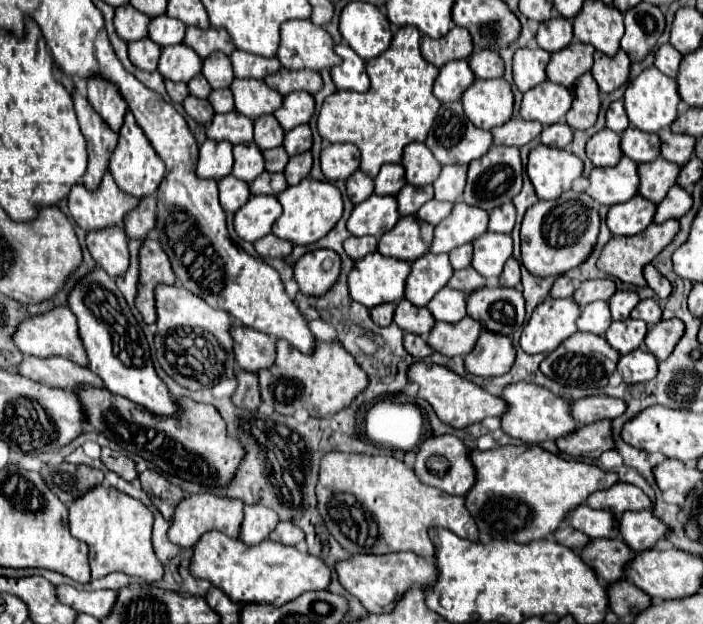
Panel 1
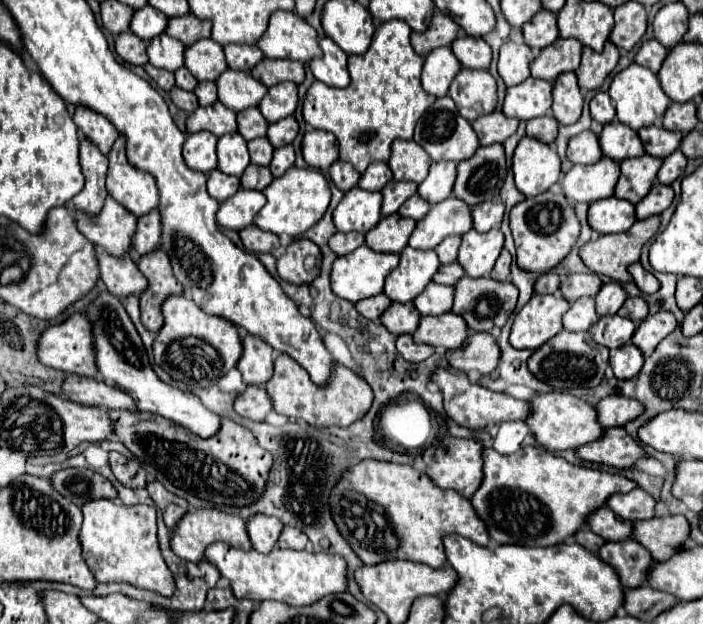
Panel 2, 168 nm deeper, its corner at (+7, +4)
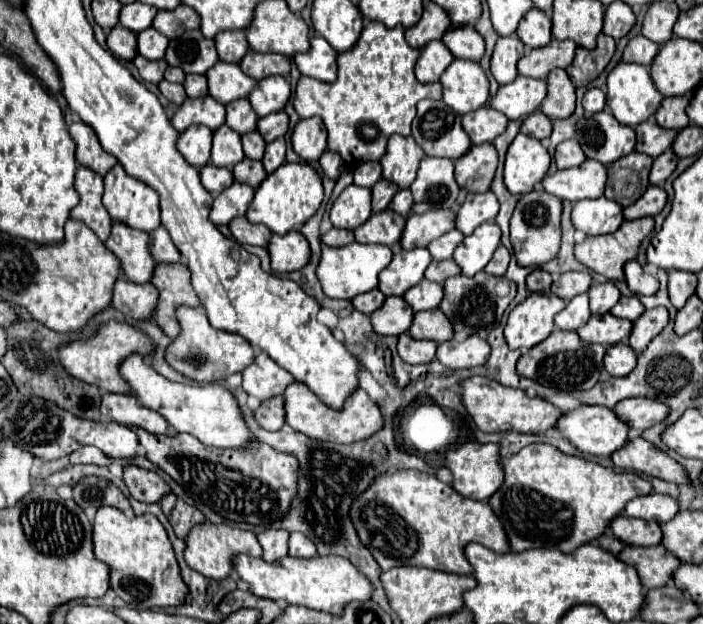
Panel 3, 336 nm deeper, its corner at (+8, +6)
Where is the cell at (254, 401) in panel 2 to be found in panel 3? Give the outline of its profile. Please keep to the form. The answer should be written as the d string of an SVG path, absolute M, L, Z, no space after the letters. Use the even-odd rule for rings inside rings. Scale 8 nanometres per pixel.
M273 397L273 401L263 401L259 409L253 411L255 421L267 429L267 431L277 431L285 423L285 409L283 409L283 397Z

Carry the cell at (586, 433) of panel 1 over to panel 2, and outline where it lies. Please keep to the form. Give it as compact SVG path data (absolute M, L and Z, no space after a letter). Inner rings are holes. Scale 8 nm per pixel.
M622 427L606 429L606 439L602 439L602 443L590 443L590 447L582 447L578 455L586 461L604 463L616 469L632 469L638 459L648 457L642 445Z

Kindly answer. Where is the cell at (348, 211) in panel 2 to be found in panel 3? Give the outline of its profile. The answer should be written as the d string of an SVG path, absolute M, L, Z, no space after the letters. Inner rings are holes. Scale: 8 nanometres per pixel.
M349 185L331 207L331 223L343 229L357 229L371 217L371 189Z

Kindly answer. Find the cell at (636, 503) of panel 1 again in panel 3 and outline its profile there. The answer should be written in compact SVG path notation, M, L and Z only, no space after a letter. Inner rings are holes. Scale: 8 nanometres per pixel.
M649 493L631 499L623 509L625 515L639 517L645 521L669 521L675 517L677 511L679 511L677 501L669 495L659 495L659 493Z

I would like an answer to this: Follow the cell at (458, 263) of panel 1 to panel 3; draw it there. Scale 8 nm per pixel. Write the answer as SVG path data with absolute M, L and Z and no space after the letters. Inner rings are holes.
M453 229L453 231L441 235L439 239L431 241L427 249L431 251L433 259L437 259L437 261L441 261L441 259L451 259L453 253L455 253L455 247L461 243L461 239L463 239L463 233L457 231L457 229Z

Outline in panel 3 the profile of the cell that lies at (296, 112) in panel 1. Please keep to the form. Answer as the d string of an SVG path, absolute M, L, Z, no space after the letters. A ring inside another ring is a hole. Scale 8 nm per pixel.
M273 75L273 77L261 79L247 99L251 101L257 115L265 117L265 115L281 111L285 103L289 101L289 97L291 97L289 81L281 75Z

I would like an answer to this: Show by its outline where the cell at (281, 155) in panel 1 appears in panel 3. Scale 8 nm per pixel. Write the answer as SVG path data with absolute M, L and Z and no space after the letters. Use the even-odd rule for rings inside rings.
M251 131L251 133L245 133L243 137L241 137L241 141L243 141L243 151L245 151L245 157L249 157L249 159L253 159L253 161L259 161L261 157L263 157L263 153L265 153L265 141L263 141L263 137L257 133L257 131Z

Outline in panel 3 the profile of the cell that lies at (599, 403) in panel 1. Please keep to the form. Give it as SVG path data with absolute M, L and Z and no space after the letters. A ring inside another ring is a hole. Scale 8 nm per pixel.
M633 397L633 399L619 401L613 411L617 413L617 417L621 417L623 421L629 421L629 425L633 425L631 437L639 437L641 431L663 421L669 409L663 403L647 399L647 397Z

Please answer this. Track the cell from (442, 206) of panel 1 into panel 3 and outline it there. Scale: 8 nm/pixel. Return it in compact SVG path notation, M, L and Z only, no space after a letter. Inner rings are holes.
M401 189L401 191L393 197L393 201L389 203L389 209L393 209L395 213L401 213L403 217L409 217L409 215L411 215L411 213L409 213L411 207L413 207L413 197L411 197L409 189Z

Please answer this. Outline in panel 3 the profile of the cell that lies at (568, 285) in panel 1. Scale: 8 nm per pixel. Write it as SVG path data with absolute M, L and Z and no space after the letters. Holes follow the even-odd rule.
M535 269L527 277L527 289L529 291L549 291L549 287L551 287L551 275L543 269Z

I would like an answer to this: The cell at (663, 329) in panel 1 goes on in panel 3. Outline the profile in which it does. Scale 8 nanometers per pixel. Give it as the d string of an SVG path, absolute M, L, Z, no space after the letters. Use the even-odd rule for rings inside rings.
M655 307L645 311L635 323L633 323L633 331L629 337L629 345L635 349L635 353L643 353L649 345L649 341L653 337L657 337L657 333L661 333L661 329L665 329L665 325L669 323L669 311L665 307Z

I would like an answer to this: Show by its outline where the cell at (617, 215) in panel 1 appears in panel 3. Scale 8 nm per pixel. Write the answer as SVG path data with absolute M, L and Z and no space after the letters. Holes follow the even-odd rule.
M607 197L577 201L571 213L571 221L577 231L585 235L605 235L615 233L625 221L621 205L609 201Z

